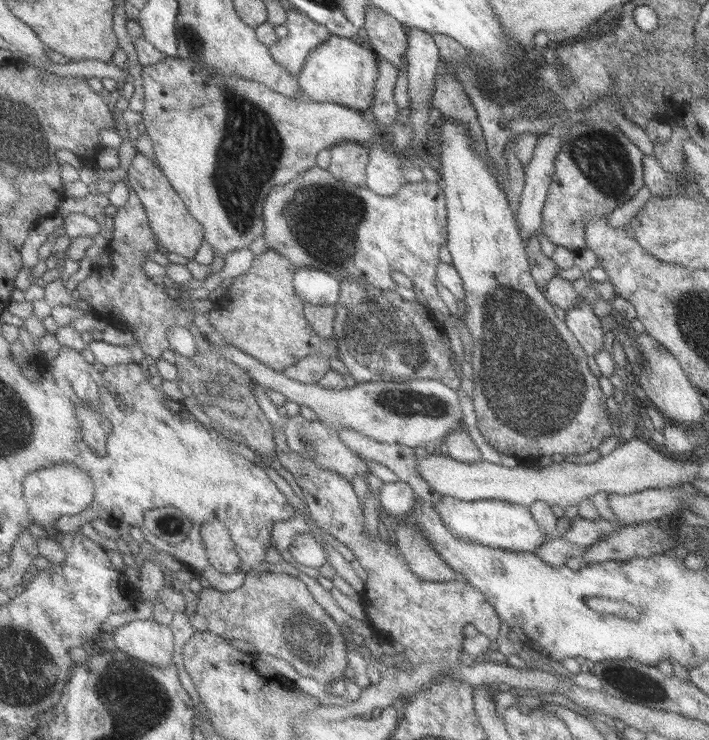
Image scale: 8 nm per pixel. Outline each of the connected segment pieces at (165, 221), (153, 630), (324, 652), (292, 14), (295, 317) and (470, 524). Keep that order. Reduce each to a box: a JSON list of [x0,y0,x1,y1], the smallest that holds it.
[[128,153,204,260],[113,618,173,666],[191,572,353,685],[270,7,332,77],[207,250,339,372],[433,497,547,553]]

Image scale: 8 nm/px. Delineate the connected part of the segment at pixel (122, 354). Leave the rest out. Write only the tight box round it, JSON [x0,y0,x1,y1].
[88,340,146,367]

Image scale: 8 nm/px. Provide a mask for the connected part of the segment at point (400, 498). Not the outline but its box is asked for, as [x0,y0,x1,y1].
[379,480,417,518]

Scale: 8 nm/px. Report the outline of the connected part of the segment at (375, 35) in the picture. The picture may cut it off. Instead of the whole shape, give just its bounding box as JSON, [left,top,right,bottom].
[364,6,409,70]

